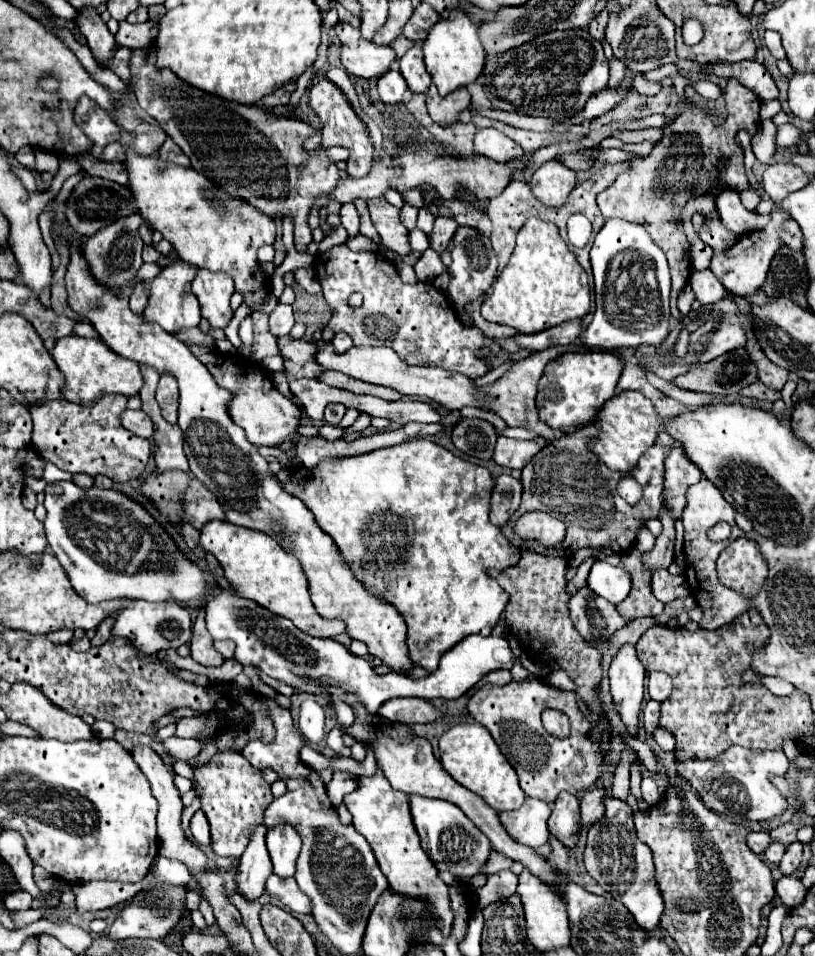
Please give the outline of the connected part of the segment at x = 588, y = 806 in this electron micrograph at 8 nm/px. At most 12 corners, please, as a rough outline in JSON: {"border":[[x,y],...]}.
{"border":[[588,789],[580,801],[580,825],[604,817],[606,789]]}

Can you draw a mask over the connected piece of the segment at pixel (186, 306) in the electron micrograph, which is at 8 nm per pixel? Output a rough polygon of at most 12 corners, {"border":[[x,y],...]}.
{"border":[[162,267],[146,281],[146,323],[168,333],[196,327],[200,305],[184,285],[196,267]]}

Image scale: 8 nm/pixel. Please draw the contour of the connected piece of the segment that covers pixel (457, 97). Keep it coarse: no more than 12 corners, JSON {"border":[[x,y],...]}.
{"border":[[432,85],[426,93],[430,117],[452,125],[470,107],[470,93],[456,89],[440,97]]}

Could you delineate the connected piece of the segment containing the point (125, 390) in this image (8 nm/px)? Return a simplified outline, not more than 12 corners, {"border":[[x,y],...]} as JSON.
{"border":[[68,335],[50,355],[64,375],[62,397],[92,405],[132,397],[140,365],[104,341]]}

